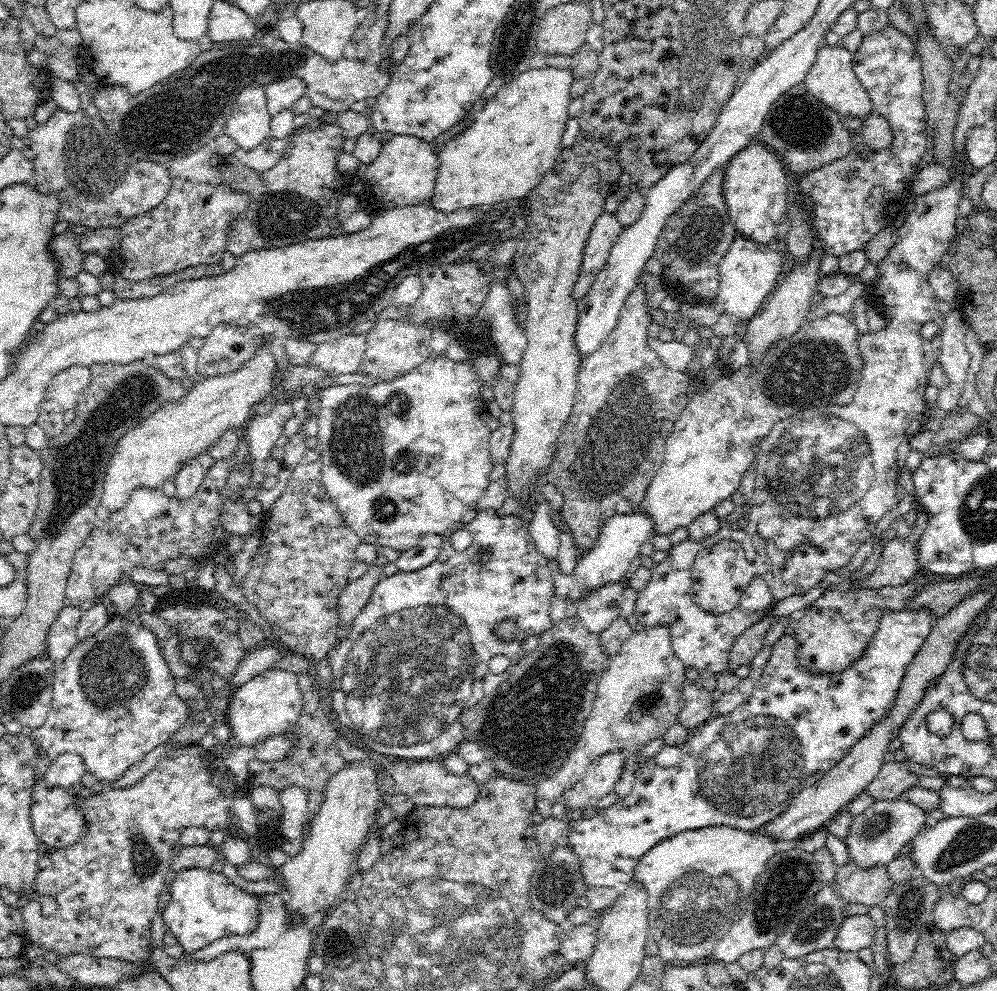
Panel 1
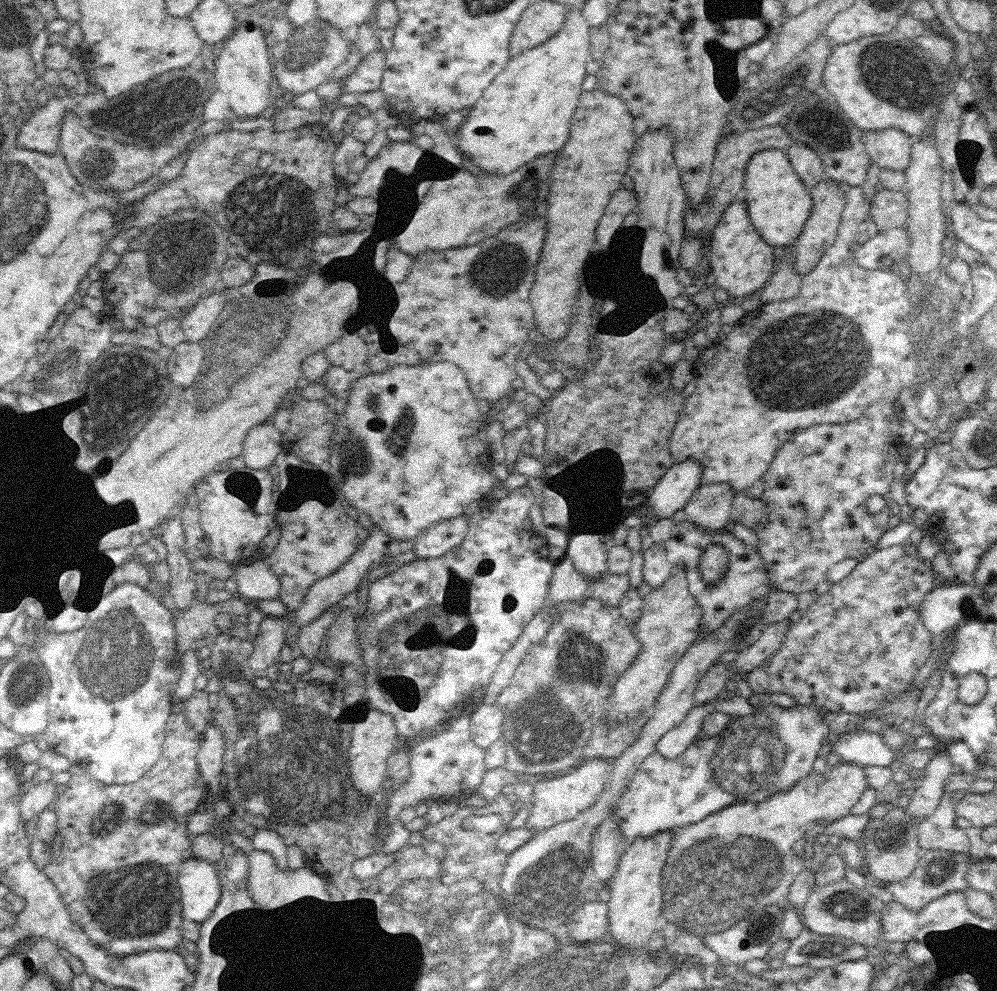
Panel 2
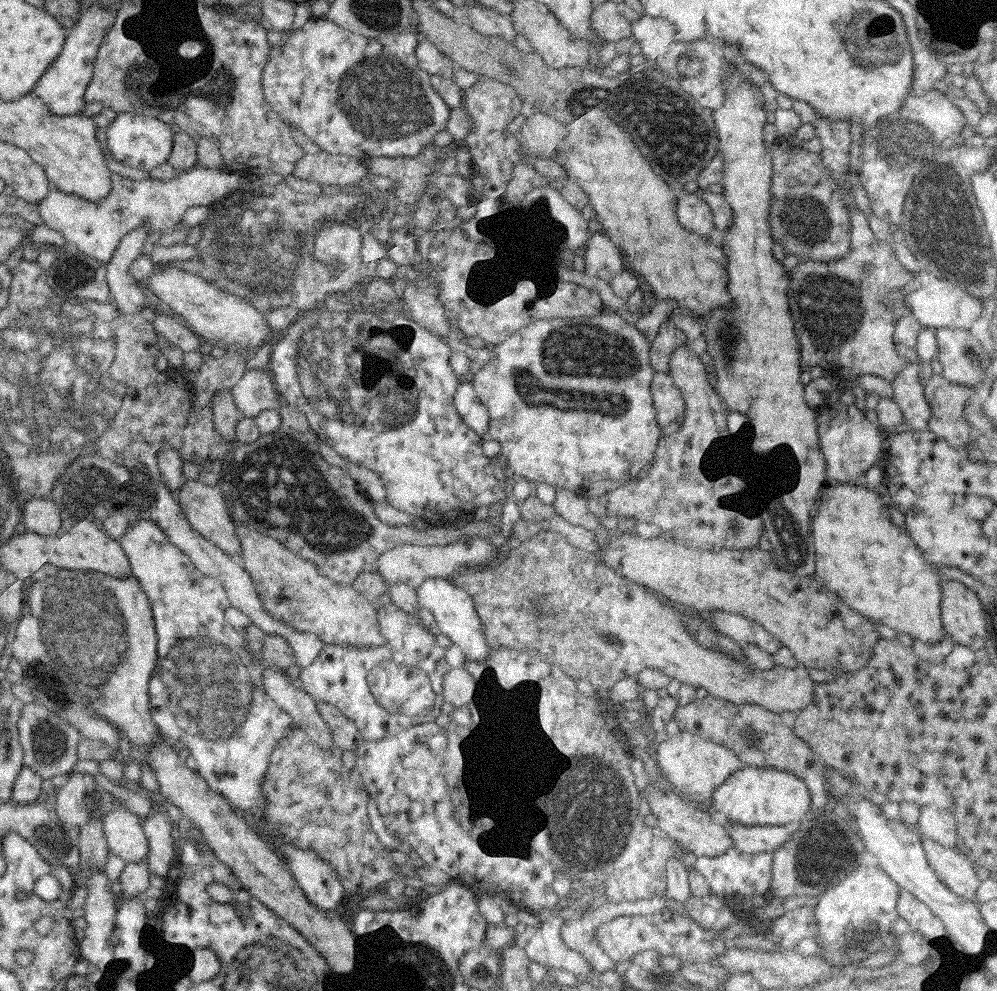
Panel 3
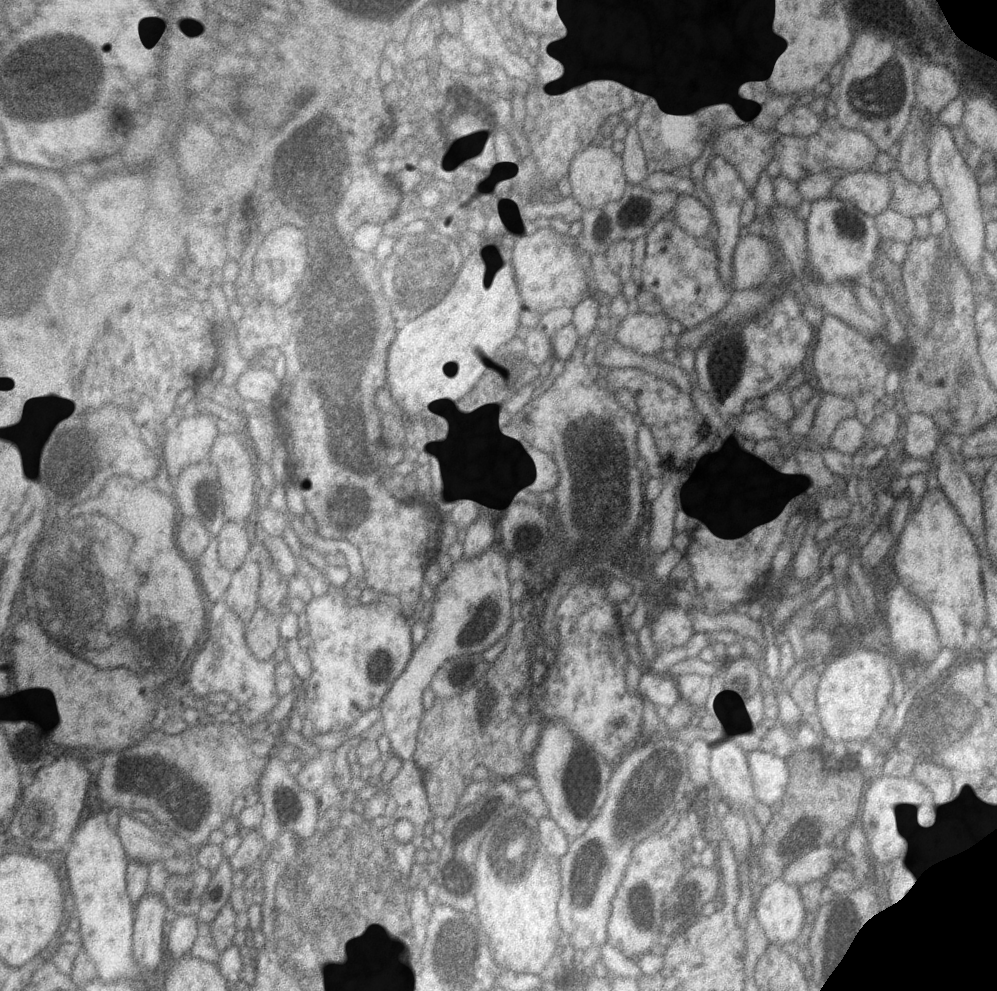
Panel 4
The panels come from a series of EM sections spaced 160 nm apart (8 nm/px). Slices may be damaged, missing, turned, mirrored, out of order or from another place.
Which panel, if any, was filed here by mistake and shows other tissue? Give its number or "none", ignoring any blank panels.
4

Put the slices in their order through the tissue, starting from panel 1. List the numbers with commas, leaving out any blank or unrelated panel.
1, 3, 2

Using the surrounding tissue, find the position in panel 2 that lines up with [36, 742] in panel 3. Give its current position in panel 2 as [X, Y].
[830, 921]

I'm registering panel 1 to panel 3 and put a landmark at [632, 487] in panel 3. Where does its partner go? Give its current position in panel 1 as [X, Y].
[480, 376]

